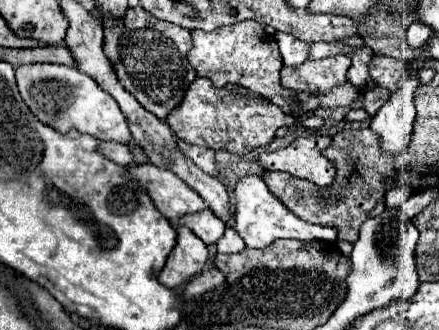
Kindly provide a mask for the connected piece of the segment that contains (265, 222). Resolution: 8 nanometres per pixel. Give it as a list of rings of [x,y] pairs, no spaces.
[[[264,172],[260,174],[250,174],[246,178],[242,178],[236,188],[234,188],[234,196],[236,196],[236,214],[234,214],[234,230],[240,234],[240,238],[244,240],[244,244],[248,248],[264,248],[268,244],[272,244],[274,240],[280,238],[294,238],[294,240],[326,240],[326,242],[336,242],[336,228],[330,226],[320,226],[320,224],[308,224],[304,220],[300,220],[298,216],[294,216],[268,188],[264,182]]]

